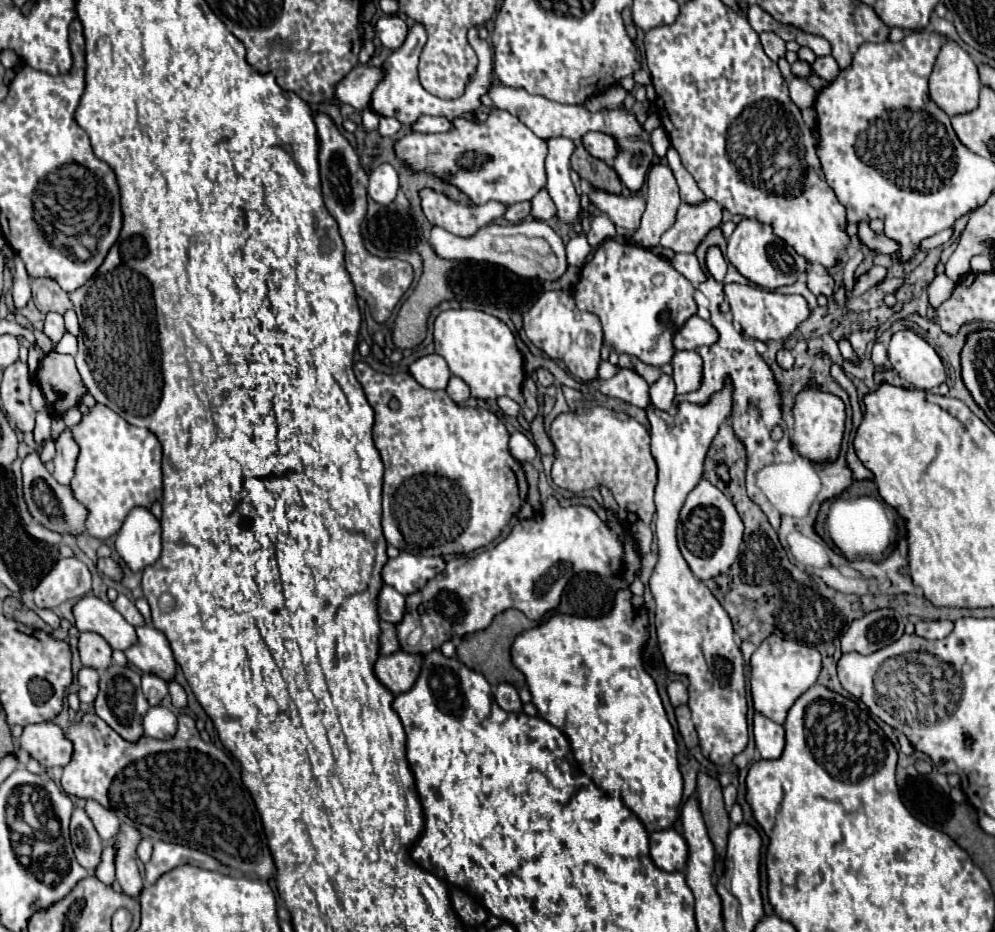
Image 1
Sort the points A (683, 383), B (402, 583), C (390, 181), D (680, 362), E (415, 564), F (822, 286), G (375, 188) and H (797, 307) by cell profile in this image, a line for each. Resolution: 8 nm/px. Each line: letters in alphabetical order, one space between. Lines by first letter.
A D
B E
C G
F
H

